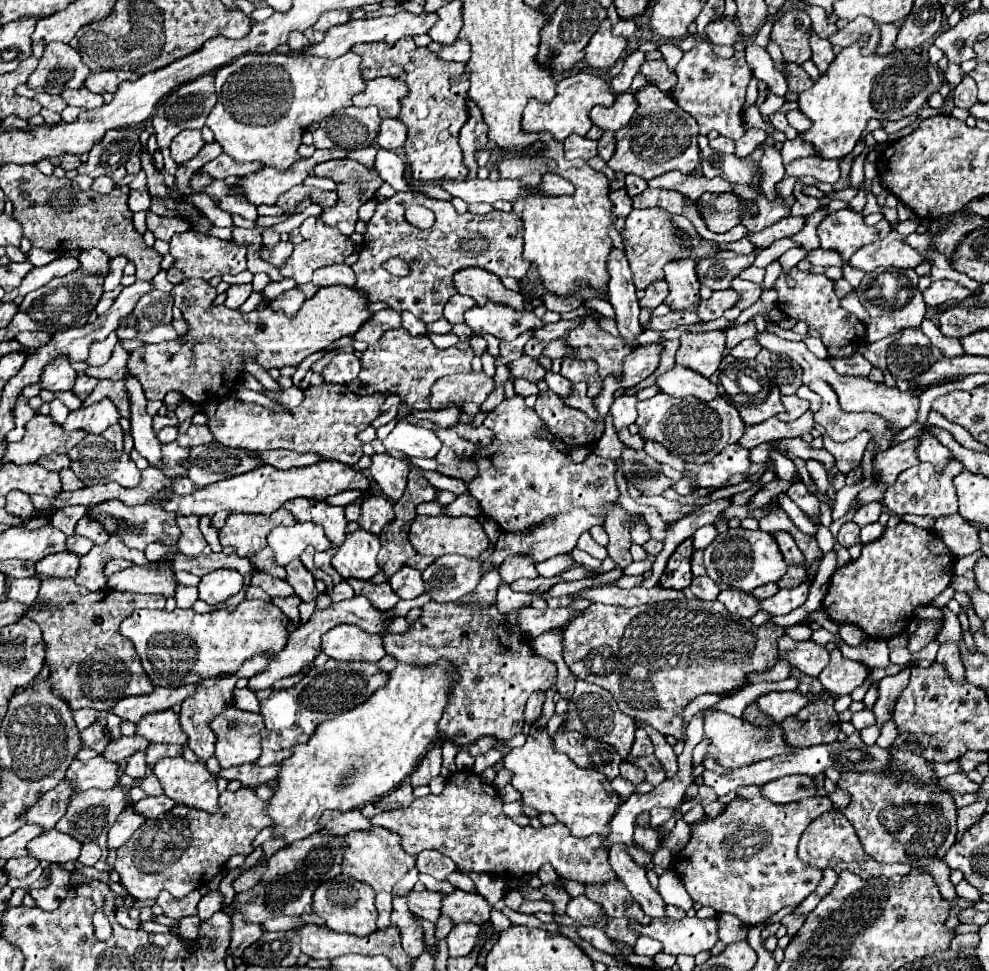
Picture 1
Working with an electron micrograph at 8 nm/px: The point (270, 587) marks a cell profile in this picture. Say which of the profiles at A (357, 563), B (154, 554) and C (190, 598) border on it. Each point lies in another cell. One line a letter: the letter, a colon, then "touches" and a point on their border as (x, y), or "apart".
A: apart
B: apart
C: apart

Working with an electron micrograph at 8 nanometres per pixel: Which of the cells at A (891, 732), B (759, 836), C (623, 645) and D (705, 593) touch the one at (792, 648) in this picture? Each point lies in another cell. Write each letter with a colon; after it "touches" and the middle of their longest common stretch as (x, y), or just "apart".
A: apart
B: apart
C: touches (776, 646)
D: apart

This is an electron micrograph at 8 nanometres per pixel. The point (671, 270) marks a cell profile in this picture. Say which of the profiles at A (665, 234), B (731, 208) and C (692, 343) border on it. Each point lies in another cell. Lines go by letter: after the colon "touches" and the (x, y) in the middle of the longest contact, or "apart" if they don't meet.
A: touches (676, 261)
B: apart
C: apart

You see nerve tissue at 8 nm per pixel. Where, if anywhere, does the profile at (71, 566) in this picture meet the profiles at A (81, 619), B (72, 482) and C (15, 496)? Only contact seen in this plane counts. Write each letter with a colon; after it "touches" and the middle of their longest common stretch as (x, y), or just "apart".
A: touches (59, 577)
B: apart
C: apart

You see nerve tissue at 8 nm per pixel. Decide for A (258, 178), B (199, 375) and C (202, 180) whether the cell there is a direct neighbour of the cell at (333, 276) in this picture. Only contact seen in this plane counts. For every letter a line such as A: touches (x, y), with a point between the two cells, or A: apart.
A: apart
B: touches (341, 285)
C: apart

